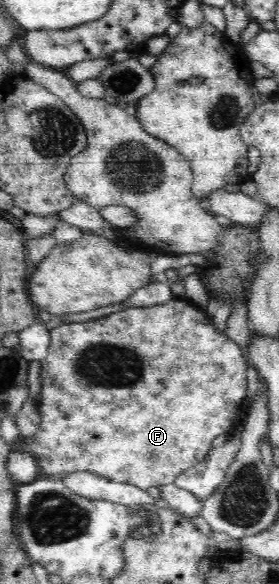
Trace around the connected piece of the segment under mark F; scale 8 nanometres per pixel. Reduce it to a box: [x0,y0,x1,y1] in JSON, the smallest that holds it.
[19,298,249,490]

